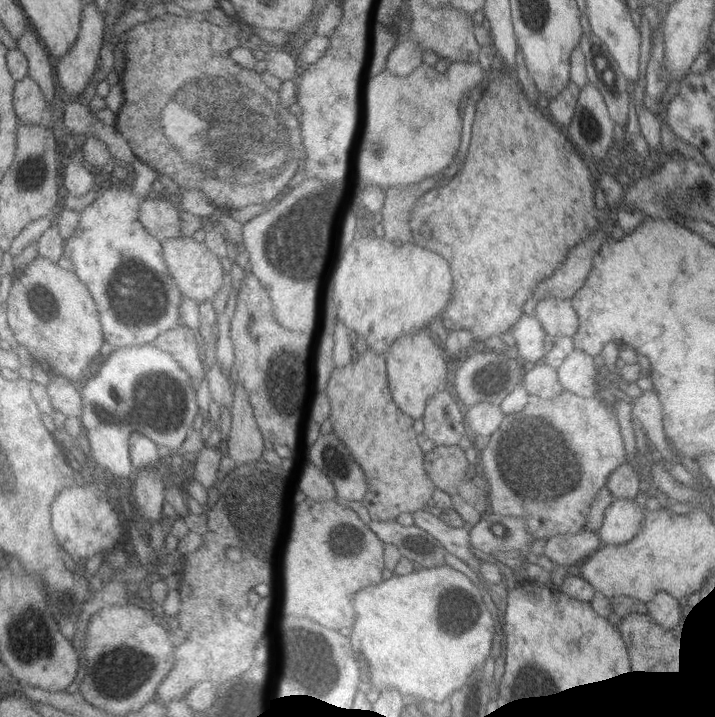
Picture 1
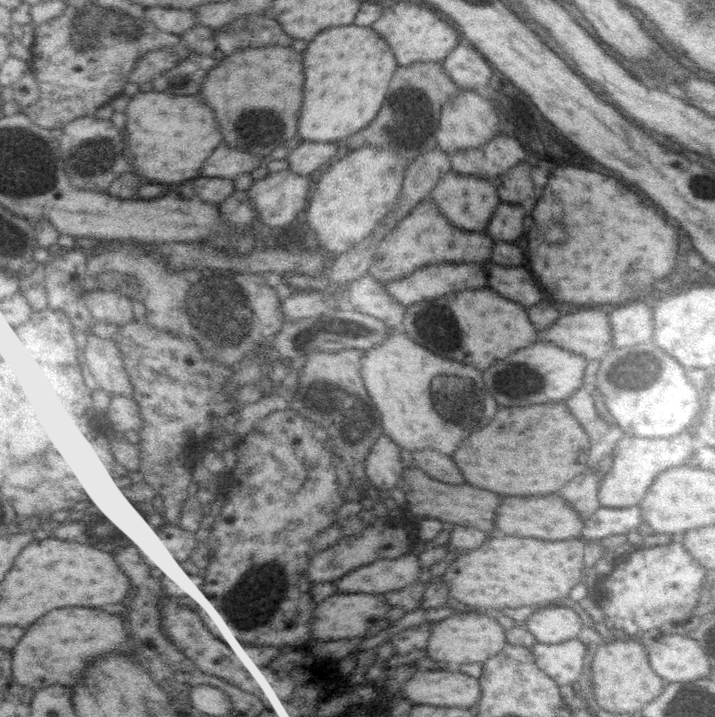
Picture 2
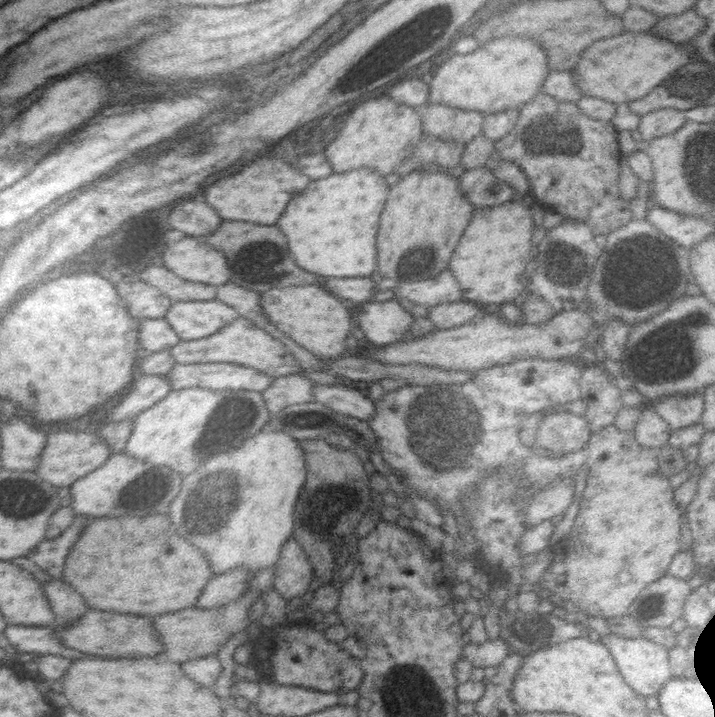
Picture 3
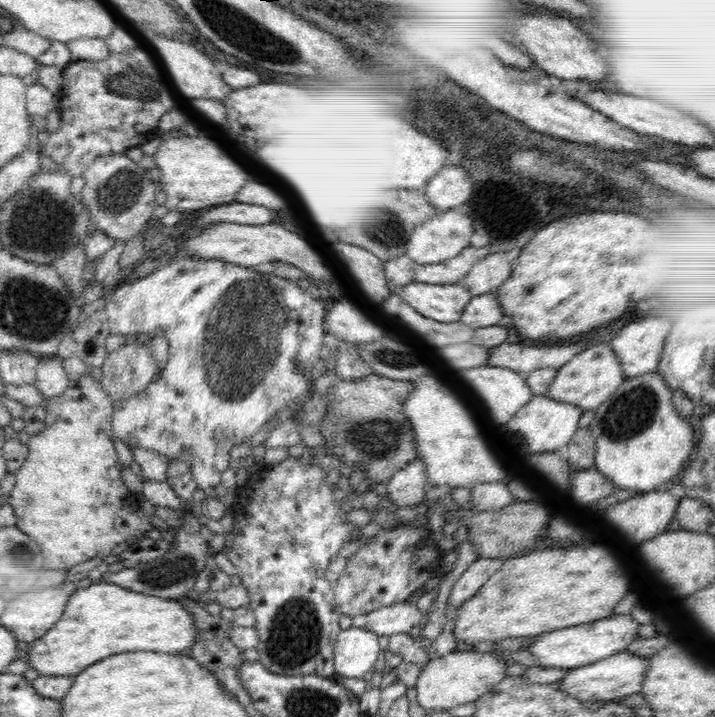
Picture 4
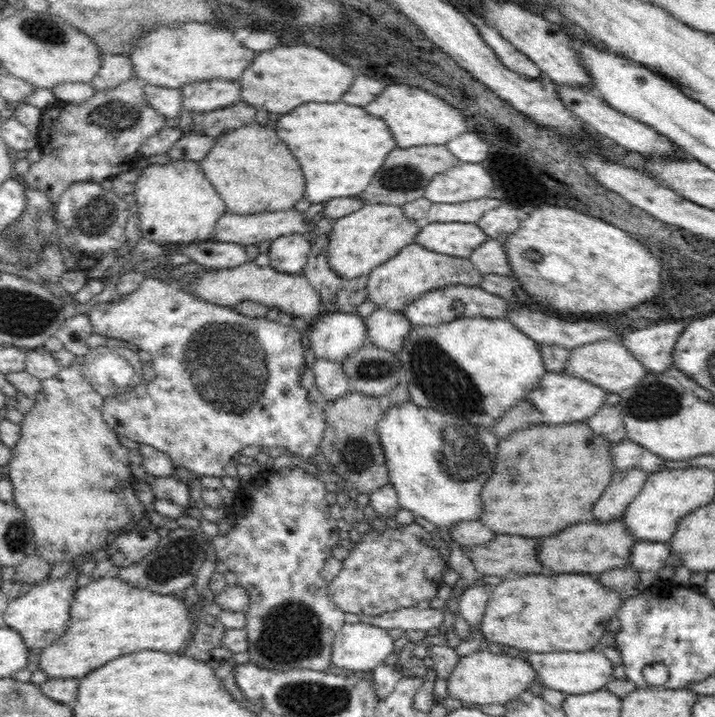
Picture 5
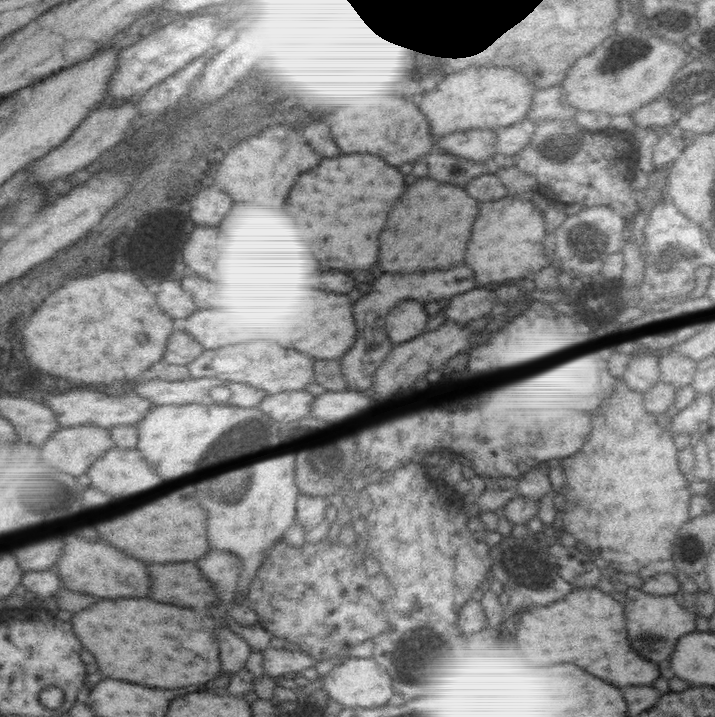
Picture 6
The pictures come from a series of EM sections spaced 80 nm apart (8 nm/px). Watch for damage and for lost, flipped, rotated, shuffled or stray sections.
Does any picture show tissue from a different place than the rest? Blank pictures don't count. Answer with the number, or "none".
1

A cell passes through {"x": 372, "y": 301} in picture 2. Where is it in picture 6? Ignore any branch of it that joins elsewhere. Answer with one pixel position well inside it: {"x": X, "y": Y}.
{"x": 283, "y": 407}

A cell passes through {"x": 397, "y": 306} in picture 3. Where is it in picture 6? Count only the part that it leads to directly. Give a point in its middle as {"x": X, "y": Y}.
{"x": 407, "y": 321}

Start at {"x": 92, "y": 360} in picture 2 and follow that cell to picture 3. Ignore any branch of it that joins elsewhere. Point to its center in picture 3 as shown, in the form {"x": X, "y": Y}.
{"x": 552, "y": 503}

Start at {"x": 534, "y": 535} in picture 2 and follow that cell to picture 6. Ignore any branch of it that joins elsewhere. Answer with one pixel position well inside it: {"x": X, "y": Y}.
{"x": 95, "y": 568}

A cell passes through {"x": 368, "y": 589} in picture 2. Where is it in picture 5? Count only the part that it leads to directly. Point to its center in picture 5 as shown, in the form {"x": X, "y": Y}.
{"x": 408, "y": 619}

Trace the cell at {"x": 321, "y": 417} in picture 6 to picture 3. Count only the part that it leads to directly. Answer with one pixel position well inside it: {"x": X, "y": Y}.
{"x": 345, "y": 400}

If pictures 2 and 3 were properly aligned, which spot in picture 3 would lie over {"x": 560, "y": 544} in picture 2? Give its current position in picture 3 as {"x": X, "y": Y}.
{"x": 98, "y": 666}

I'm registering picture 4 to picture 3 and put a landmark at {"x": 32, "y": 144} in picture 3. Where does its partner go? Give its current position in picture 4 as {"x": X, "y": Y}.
{"x": 608, "y": 92}

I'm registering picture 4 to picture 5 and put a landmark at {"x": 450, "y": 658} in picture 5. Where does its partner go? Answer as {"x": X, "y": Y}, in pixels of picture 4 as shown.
{"x": 426, "y": 661}

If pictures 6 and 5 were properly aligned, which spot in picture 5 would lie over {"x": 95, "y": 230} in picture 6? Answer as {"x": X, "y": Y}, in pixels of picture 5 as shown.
{"x": 580, "y": 176}

